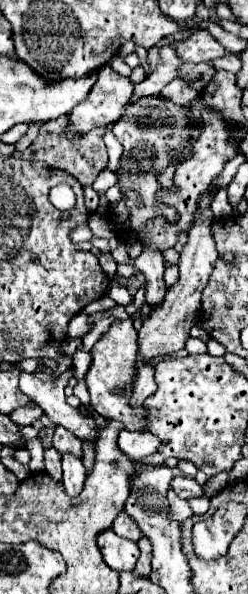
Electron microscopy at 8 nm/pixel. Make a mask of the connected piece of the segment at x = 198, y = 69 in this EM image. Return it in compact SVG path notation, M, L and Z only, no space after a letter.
M182 63L178 69L178 77L184 79L198 93L202 93L208 87L214 75L216 69L210 63Z

